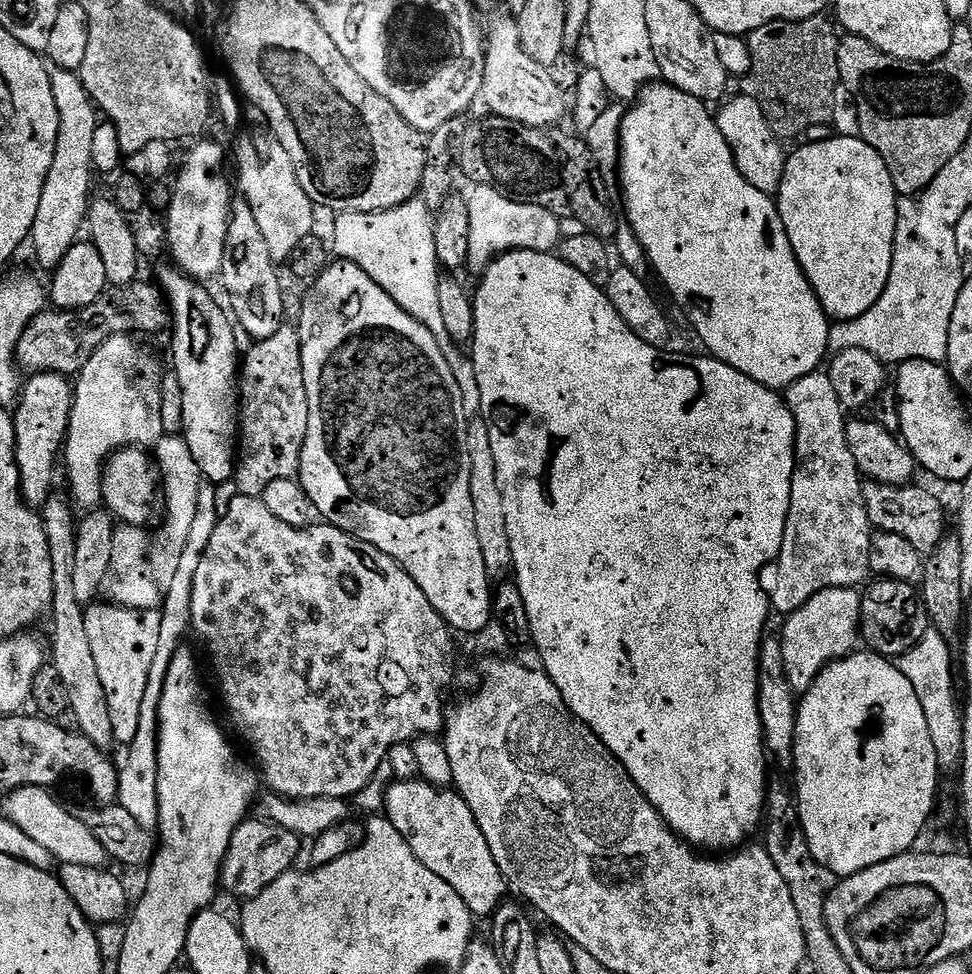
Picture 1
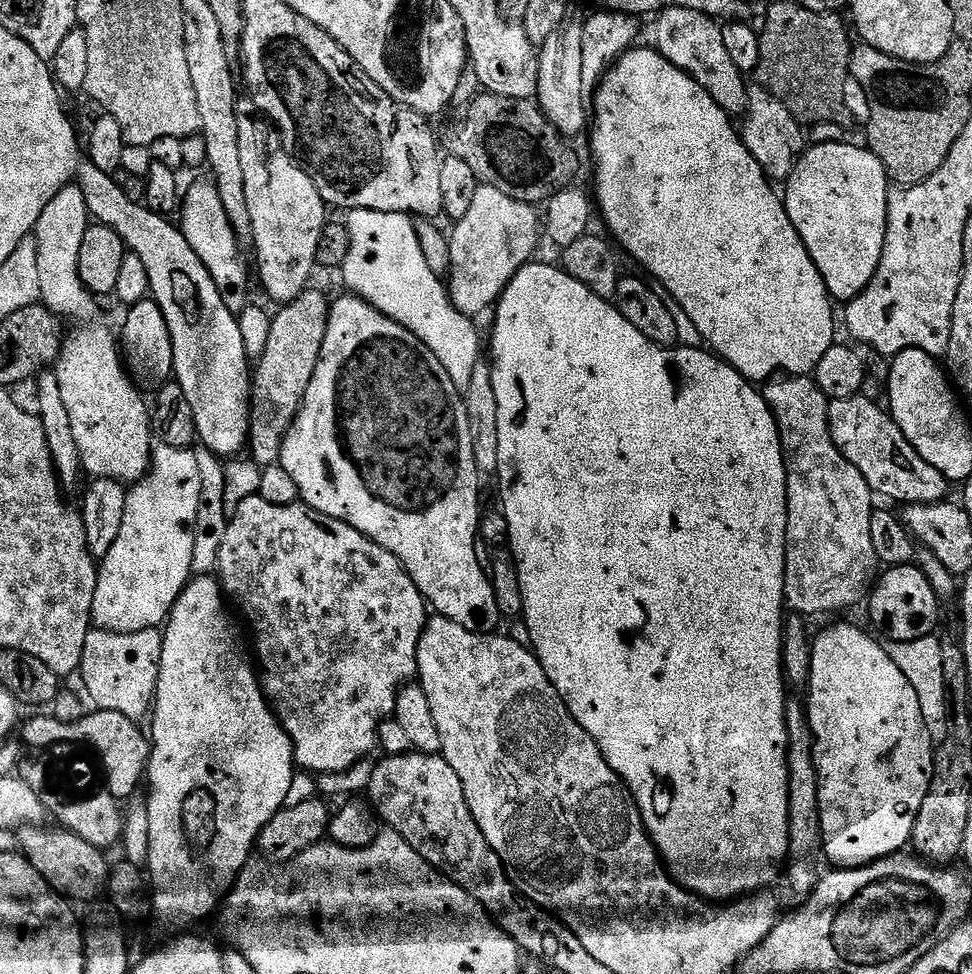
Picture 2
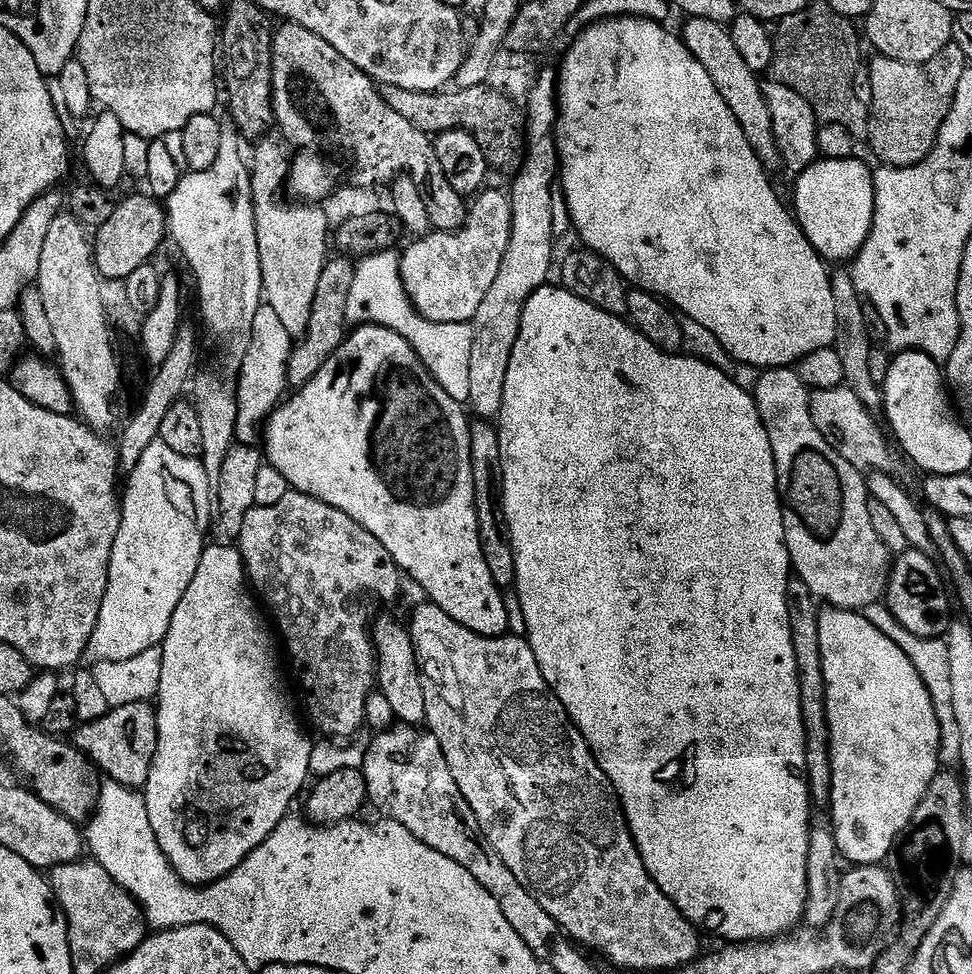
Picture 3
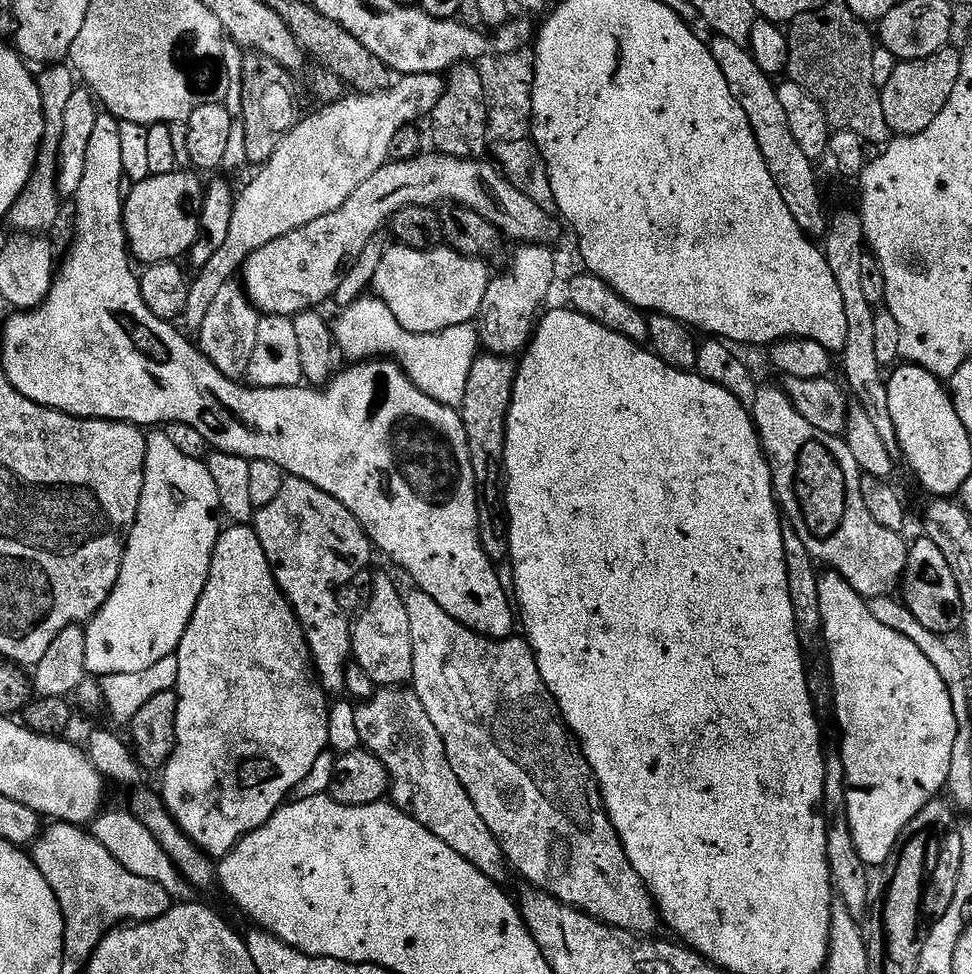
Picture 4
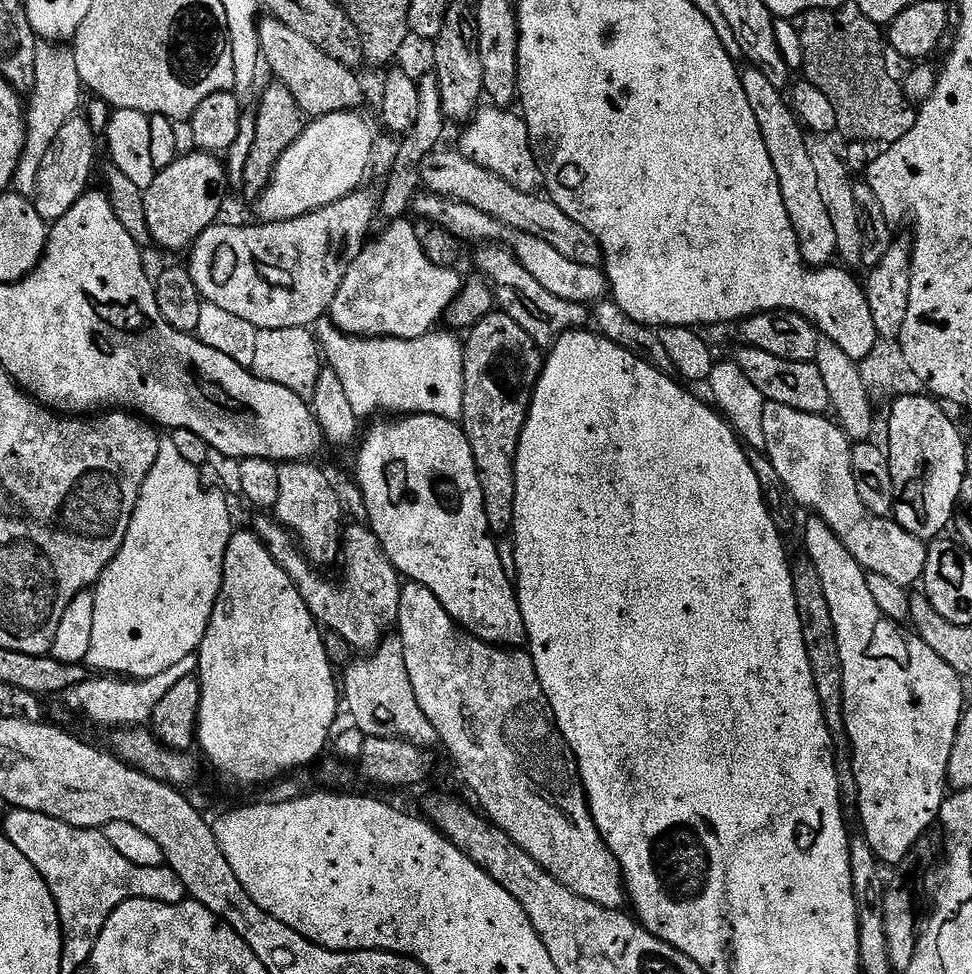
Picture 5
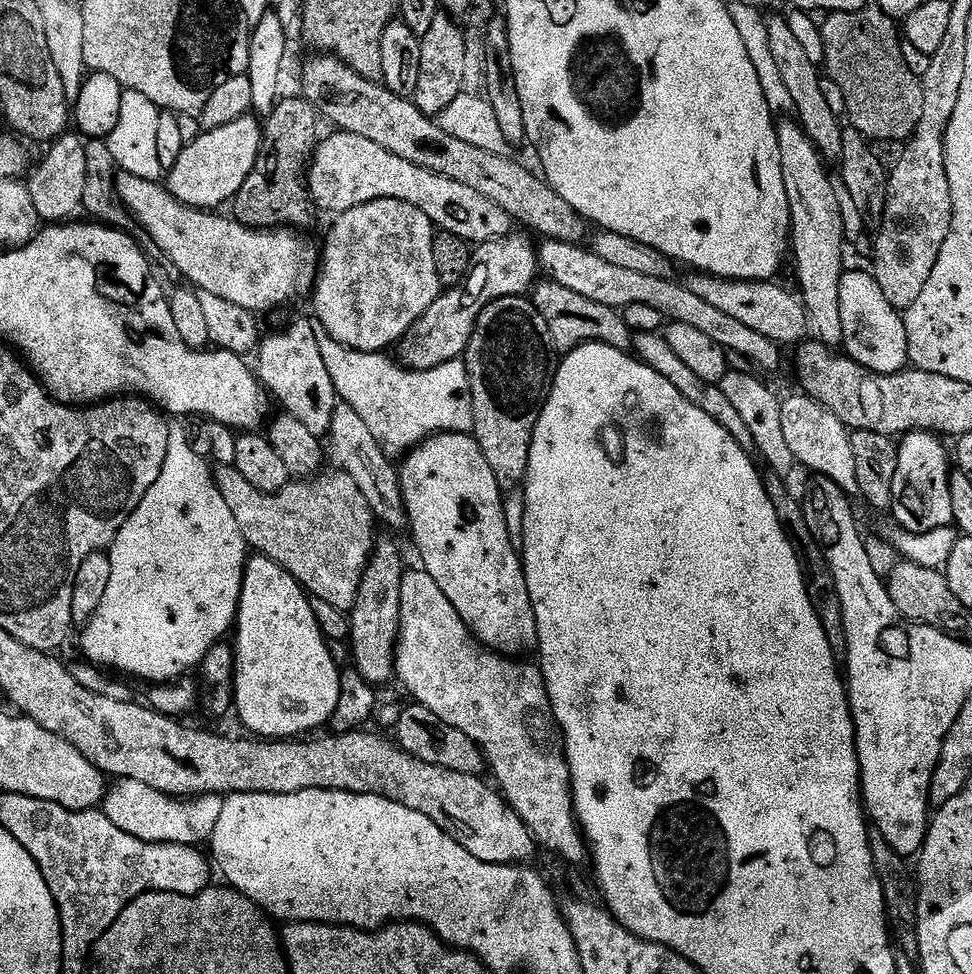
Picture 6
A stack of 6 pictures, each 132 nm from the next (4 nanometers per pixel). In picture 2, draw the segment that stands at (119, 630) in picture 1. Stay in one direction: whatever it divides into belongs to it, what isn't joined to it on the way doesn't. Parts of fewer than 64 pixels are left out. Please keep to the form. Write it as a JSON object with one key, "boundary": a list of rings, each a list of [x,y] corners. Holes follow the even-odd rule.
{"boundary":[[[93,627],[86,634],[78,673],[79,679],[84,679],[83,691],[87,699],[96,703],[93,705],[101,712],[117,712],[131,720],[143,721],[143,716],[145,719],[154,708],[163,641],[164,633],[160,628],[118,634]]]}

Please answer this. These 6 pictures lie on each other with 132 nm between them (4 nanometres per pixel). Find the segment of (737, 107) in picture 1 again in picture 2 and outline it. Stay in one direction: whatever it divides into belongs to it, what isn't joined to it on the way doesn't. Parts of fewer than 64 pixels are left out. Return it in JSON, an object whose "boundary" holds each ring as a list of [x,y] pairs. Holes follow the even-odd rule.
{"boundary":[[[751,86],[748,92],[748,108],[744,118],[744,124],[741,123],[740,133],[745,146],[750,150],[755,160],[763,167],[769,179],[776,182],[787,181],[789,174],[797,161],[803,155],[806,148],[804,144],[803,125],[796,119],[796,116],[779,99],[774,92],[767,87]]]}

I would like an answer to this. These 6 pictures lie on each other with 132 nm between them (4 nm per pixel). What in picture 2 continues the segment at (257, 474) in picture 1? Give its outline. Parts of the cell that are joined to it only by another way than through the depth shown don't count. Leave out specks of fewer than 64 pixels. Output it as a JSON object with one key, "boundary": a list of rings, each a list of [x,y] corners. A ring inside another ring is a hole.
{"boundary":[[[306,290],[298,298],[294,298],[289,304],[279,309],[280,313],[271,317],[270,336],[266,344],[265,352],[259,355],[254,364],[252,378],[252,407],[248,410],[248,442],[247,451],[251,460],[260,465],[262,469],[271,464],[280,463],[284,439],[292,429],[296,421],[296,415],[304,405],[306,390],[310,390],[310,378],[314,378],[314,370],[318,370],[318,362],[322,354],[322,342],[326,342],[326,330],[328,329],[328,309],[330,300],[322,293]]]}

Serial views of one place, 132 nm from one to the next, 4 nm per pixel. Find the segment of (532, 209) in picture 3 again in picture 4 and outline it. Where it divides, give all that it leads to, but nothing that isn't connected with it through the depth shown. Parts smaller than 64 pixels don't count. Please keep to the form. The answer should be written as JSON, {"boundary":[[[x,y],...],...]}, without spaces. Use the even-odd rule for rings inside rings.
{"boundary":[[[521,243],[508,264],[508,272],[493,275],[482,298],[480,315],[474,327],[480,333],[480,346],[494,356],[515,357],[523,353],[541,315],[540,303],[552,292],[556,280],[556,256],[551,247],[542,244]]]}

